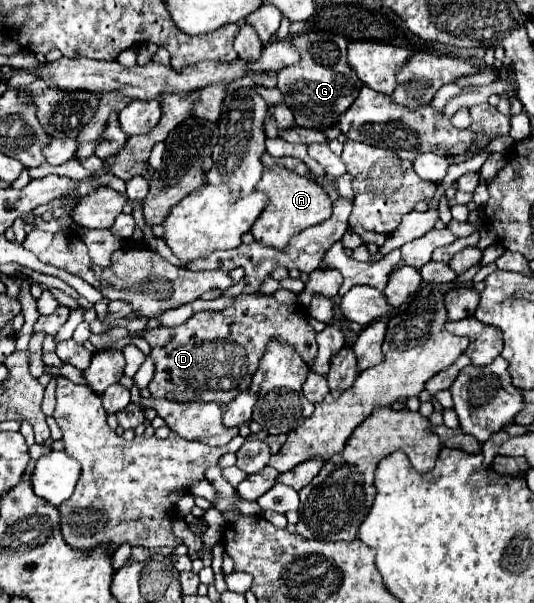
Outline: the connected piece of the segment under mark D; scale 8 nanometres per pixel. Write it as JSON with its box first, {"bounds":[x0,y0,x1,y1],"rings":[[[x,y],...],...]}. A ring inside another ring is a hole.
{"bounds":[144,242,318,404],"rings":[[[252,242],[232,250],[216,250],[206,258],[196,258],[194,262],[184,264],[186,269],[192,271],[244,268],[248,286],[228,310],[196,312],[180,326],[158,326],[144,336],[144,340],[152,346],[150,356],[156,362],[156,374],[148,384],[152,398],[166,398],[174,402],[206,400],[222,404],[234,400],[250,386],[252,378],[246,376],[254,374],[258,358],[266,352],[266,342],[270,338],[282,338],[284,342],[290,342],[304,356],[306,364],[314,362],[318,352],[316,330],[308,324],[304,306],[300,302],[278,304],[272,296],[258,296],[258,286],[274,270],[274,248]]]}

